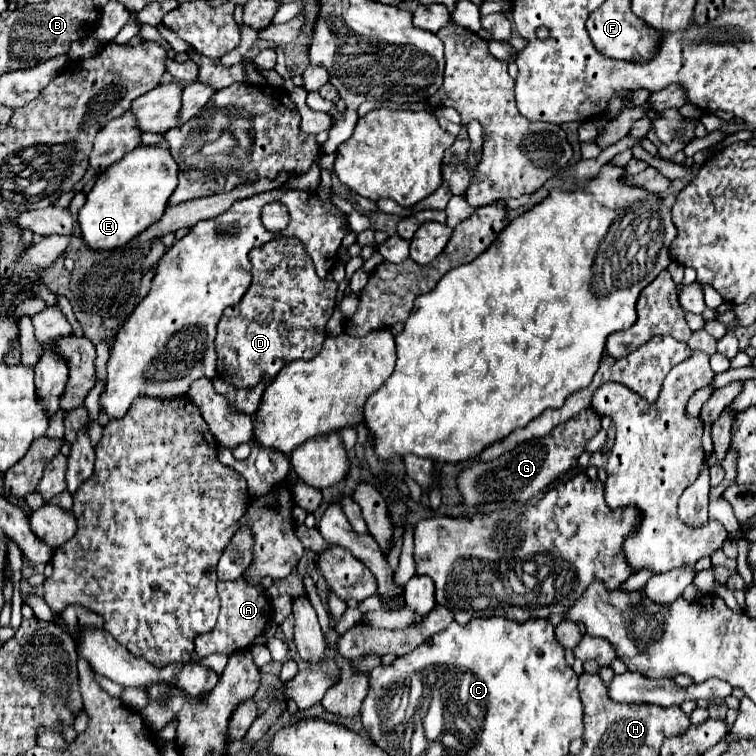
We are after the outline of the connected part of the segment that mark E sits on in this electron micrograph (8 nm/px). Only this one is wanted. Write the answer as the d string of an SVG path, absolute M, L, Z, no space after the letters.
M139 145L113 167L105 169L79 211L83 241L93 251L113 251L161 219L167 199L177 187L177 163L167 147Z

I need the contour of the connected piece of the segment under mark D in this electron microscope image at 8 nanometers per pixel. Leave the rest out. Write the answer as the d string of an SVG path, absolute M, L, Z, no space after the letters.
M277 237L263 247L253 249L249 257L253 263L253 283L249 293L245 293L235 307L225 309L215 339L219 377L229 385L245 389L255 387L259 381L273 381L279 369L295 359L313 359L323 347L325 325L335 309L337 297L337 283L317 277L307 249L295 237Z

